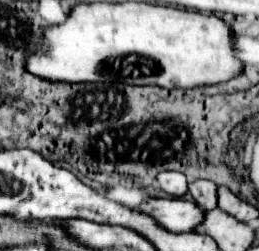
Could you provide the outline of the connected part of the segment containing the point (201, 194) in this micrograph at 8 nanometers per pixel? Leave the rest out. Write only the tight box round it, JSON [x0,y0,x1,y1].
[189,180,217,210]

